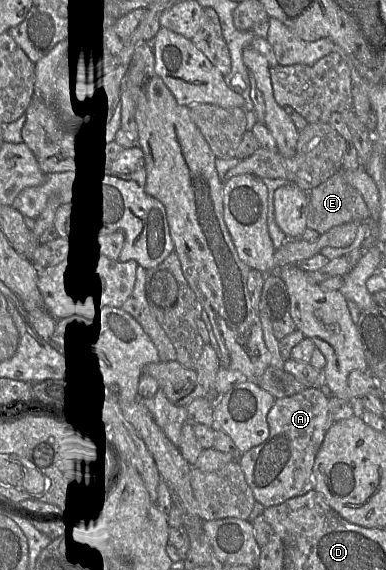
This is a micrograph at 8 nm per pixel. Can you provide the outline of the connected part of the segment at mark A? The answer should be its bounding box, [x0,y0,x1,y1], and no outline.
[238,388,334,508]

